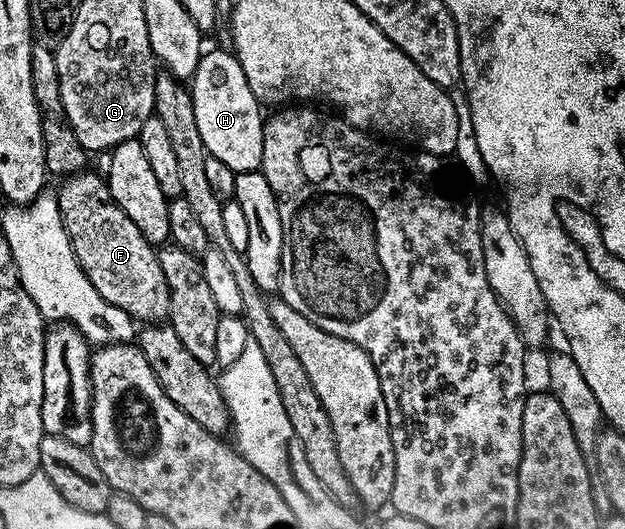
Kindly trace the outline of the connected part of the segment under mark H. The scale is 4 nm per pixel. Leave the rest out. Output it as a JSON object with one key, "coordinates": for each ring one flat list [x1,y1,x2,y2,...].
{"coordinates":[[203,51,194,75,190,79,190,93,193,98,196,126,199,127,200,138,204,141,207,153,220,159,220,162,227,163,235,174,257,171,261,167,263,158,264,115,262,116,260,112,261,103,252,94,251,87,248,86,248,78,245,77,238,57,233,51]]}

